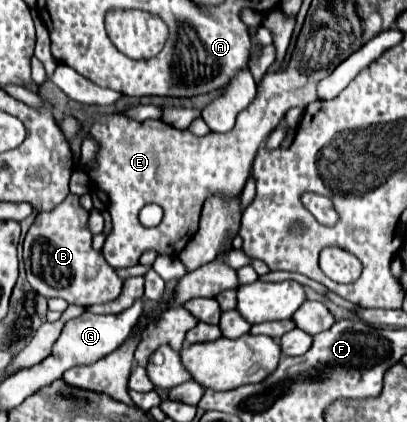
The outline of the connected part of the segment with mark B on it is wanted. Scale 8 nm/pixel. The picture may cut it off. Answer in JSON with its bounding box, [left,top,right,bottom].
[24,194,124,306]

